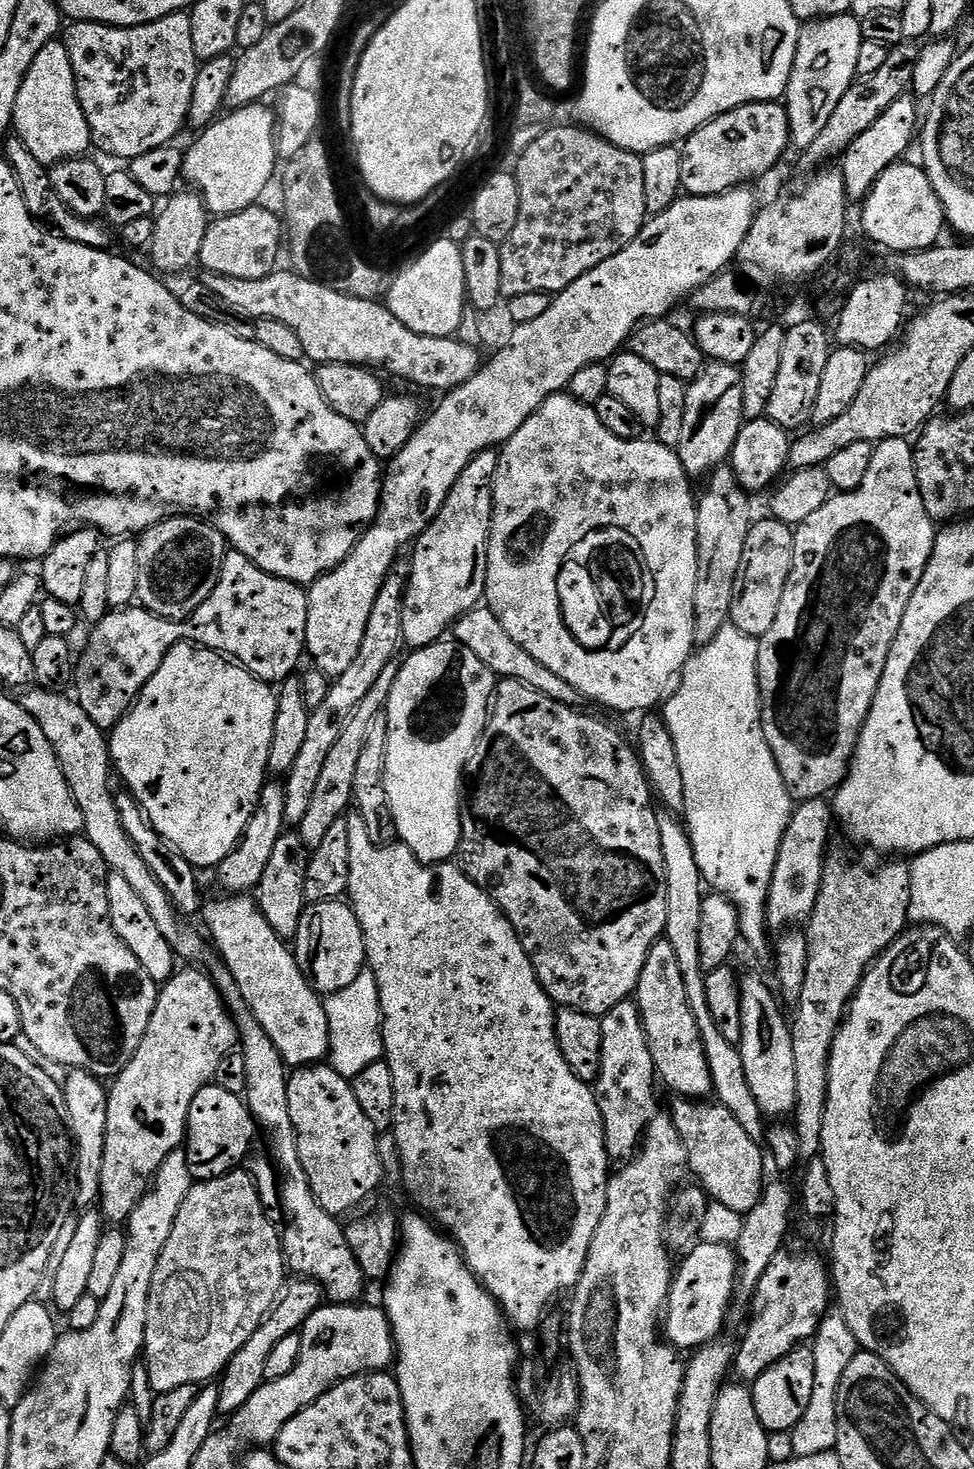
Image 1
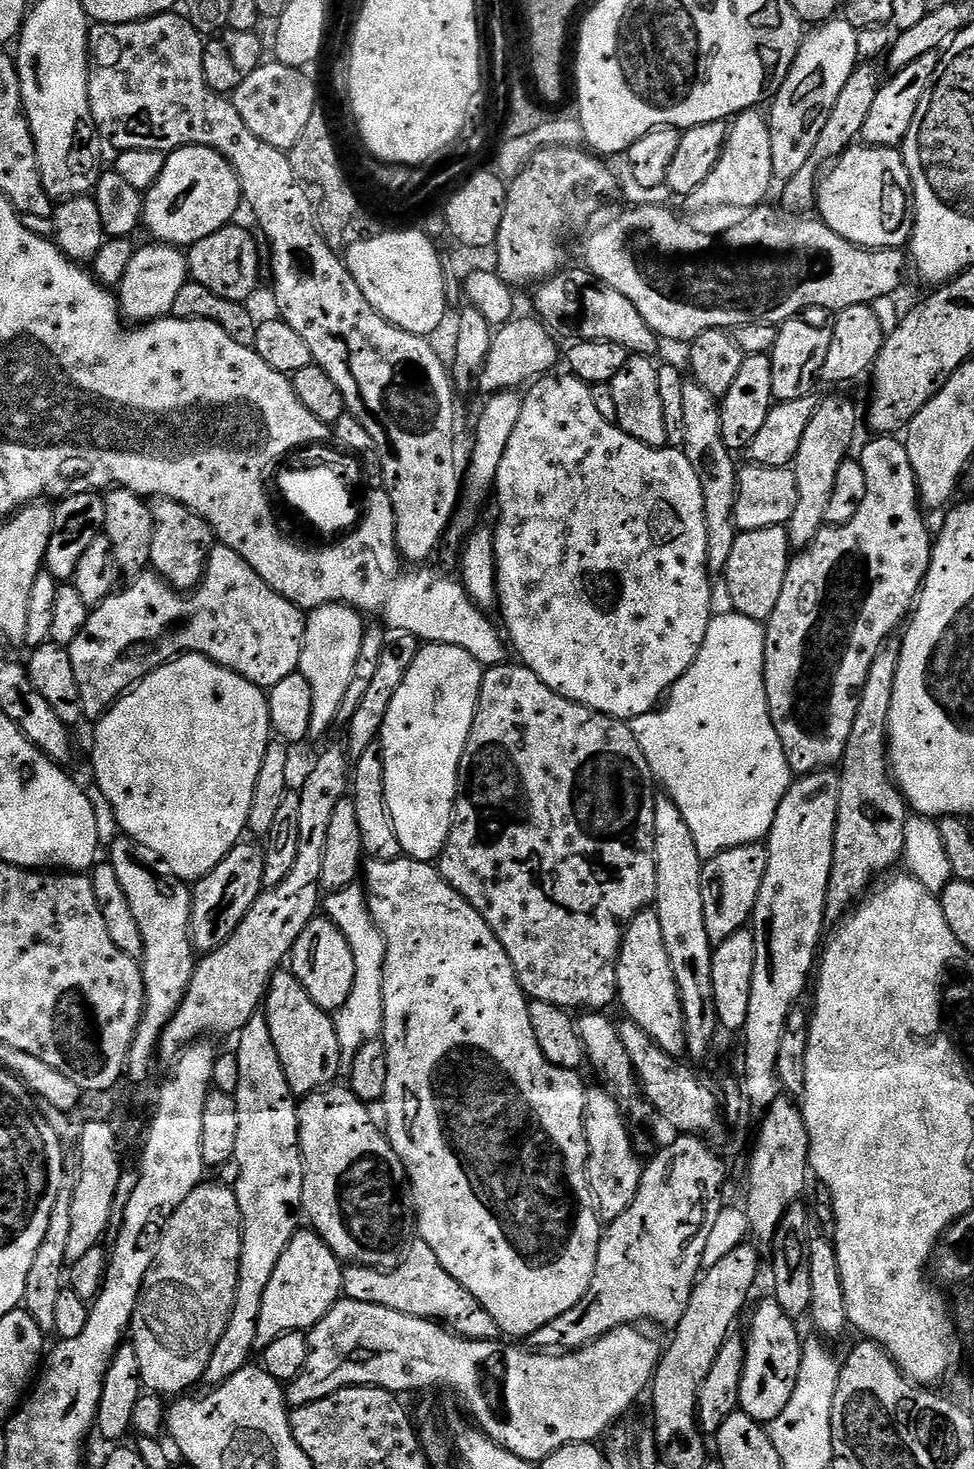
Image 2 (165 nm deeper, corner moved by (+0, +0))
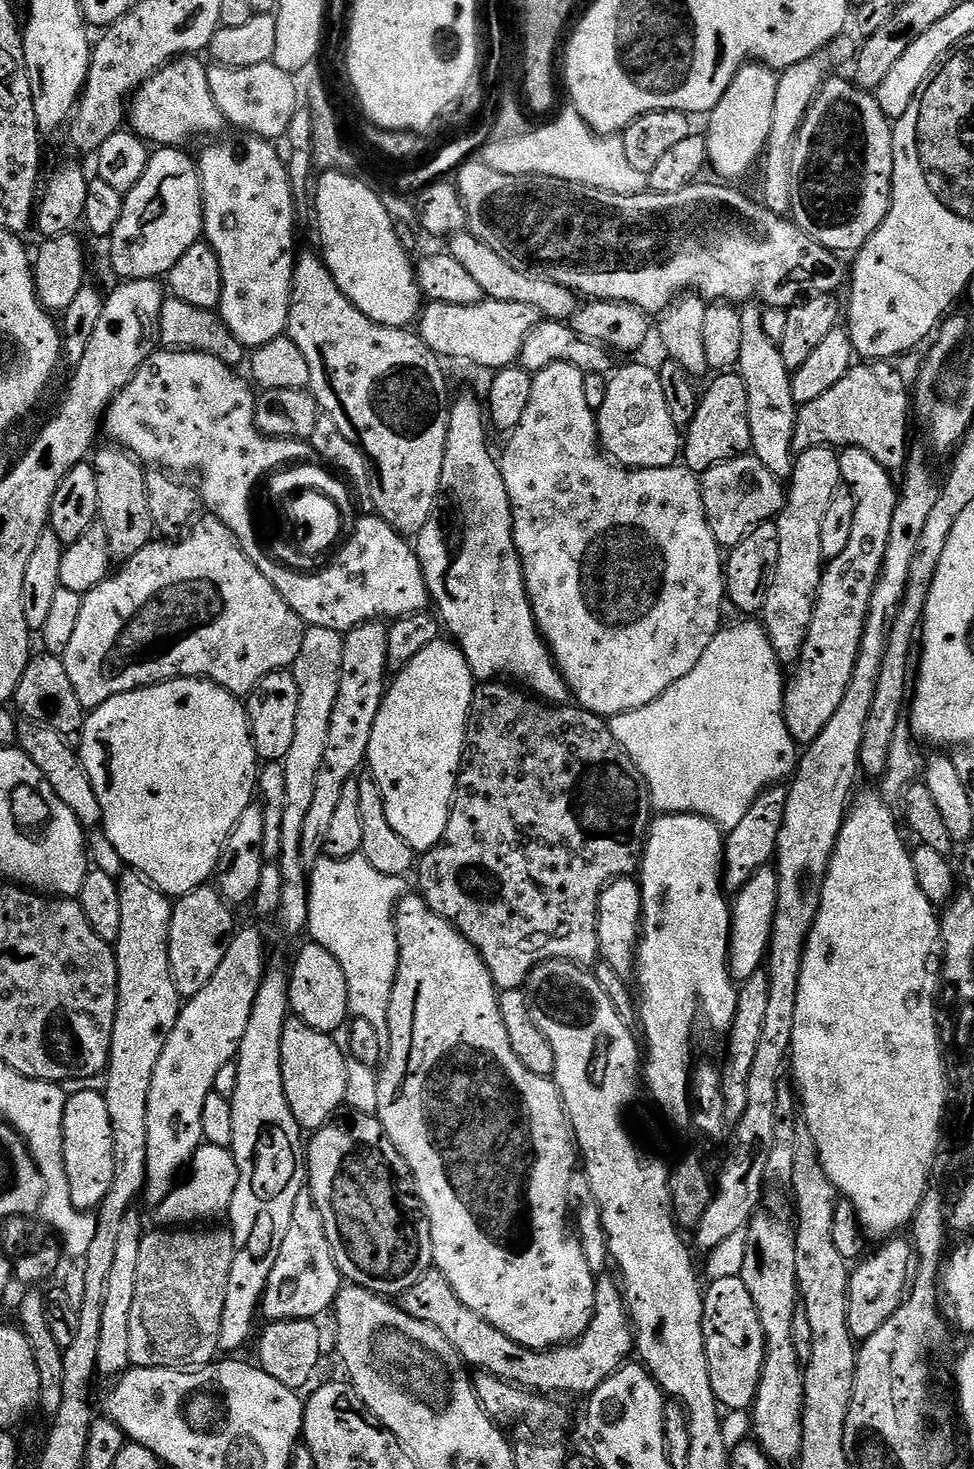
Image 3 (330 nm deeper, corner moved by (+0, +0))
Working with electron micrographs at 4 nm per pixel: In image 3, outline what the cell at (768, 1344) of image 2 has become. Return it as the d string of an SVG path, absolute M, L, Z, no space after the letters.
M740 1275L718 1278L709 1285L704 1292L704 1345L710 1386L717 1404L731 1411L748 1410L756 1402L768 1353L762 1322L754 1298L750 1298L750 1290L746 1290L746 1282L742 1282Z

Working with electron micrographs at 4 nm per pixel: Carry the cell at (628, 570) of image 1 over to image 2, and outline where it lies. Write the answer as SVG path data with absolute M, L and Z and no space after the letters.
M571 374L556 375L540 377L523 393L522 415L518 417L518 426L514 426L514 435L510 437L506 454L498 466L494 492L497 497L500 495L500 521L494 527L494 550L496 599L500 616L504 619L502 628L511 647L513 644L520 655L517 656L519 663L534 670L550 690L607 716L631 722L634 717L653 711L665 699L672 685L680 681L686 670L690 670L706 638L706 626L710 626L714 615L712 584L708 581L702 486L698 482L698 474L694 474L694 466L690 466L690 458L686 458L681 449L655 448L646 446L646 442L638 442L638 438L623 432L613 421L602 418L602 413L594 406L589 385Z

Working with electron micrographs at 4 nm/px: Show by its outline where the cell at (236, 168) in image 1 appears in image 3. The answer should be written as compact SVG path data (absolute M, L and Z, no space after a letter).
M160 146L149 155L146 174L124 197L122 218L114 226L112 268L121 281L167 277L168 272L203 237L204 203L200 170L180 146Z

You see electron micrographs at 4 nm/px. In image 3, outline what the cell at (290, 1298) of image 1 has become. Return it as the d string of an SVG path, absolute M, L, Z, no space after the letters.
M303 1190L295 1199L286 1239L282 1241L282 1250L278 1250L278 1262L274 1262L274 1270L270 1270L270 1282L266 1282L262 1301L263 1319L268 1322L316 1320L327 1308L329 1311L335 1305L341 1287L342 1277L336 1265L334 1250L330 1250L330 1238L326 1238L322 1213L312 1193Z

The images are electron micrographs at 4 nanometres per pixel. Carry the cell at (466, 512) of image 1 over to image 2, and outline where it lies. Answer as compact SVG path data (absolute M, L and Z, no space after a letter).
M509 390L506 392L493 392L491 395L487 397L488 400L484 404L484 409L480 412L480 417L476 420L476 433L472 436L472 457L468 460L468 468L466 464L466 471L463 473L462 476L462 504L463 507L468 508L476 508L479 504L484 504L488 500L488 495L491 497L493 495L495 486L496 486L496 479L498 478L498 466L502 463L502 458L506 454L506 446L510 443L510 437L514 435L514 426L518 426L518 417L522 415L522 406L524 405L524 398L523 395L519 391L516 390Z

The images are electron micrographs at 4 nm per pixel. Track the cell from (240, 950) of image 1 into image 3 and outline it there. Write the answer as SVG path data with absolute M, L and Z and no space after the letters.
M289 1018L281 1038L281 1074L286 1102L298 1126L305 1133L317 1132L341 1111L340 1103L348 1096L349 1057L336 1045L337 1037L314 1030L306 1022Z

